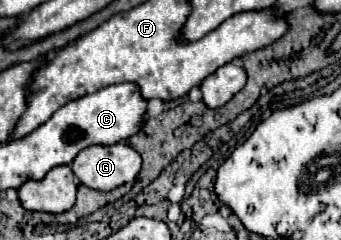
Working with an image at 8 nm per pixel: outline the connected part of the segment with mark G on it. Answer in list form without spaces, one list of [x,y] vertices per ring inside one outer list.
[[[118,142],[114,146],[90,146],[82,150],[72,162],[72,172],[84,186],[108,192],[134,182],[140,164],[140,154],[132,146]]]

